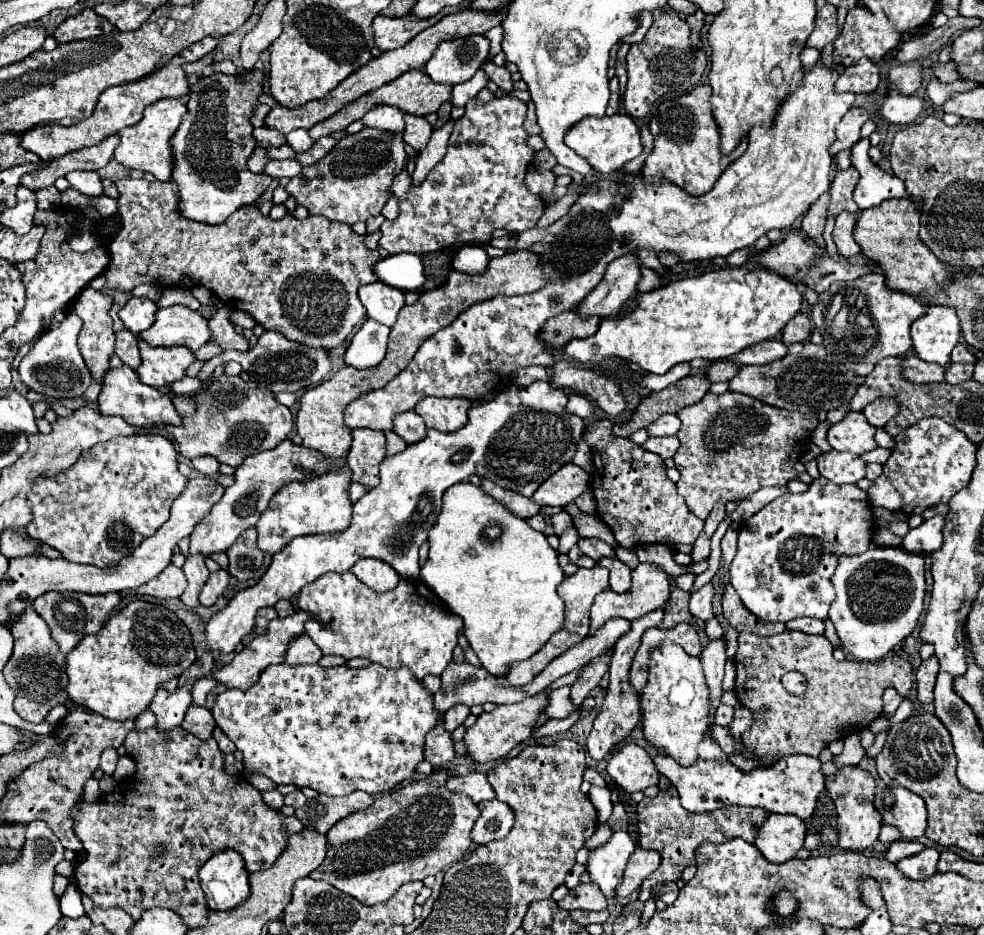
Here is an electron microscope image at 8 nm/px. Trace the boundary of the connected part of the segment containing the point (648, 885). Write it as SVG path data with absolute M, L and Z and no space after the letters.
M671 786L669 790L659 792L655 798L643 798L637 804L637 816L639 816L639 844L643 848L659 850L663 856L661 866L655 870L655 874L651 874L641 884L639 900L647 902L655 884L679 880L685 868L695 866L695 852L701 844L705 842L723 844L733 838L743 838L747 842L753 842L757 836L757 828L761 828L761 824L769 818L769 812L763 808L753 808L753 806L725 806L721 810L693 814L679 804L679 794Z

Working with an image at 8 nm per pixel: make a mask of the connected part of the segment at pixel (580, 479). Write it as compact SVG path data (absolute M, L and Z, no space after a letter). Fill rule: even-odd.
M565 464L553 478L545 480L533 494L533 500L539 506L555 506L555 508L565 508L569 502L573 502L577 496L587 492L589 486L589 474L575 466L575 464Z

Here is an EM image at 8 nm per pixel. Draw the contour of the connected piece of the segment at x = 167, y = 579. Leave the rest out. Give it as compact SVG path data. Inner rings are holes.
M169 564L157 578L149 580L139 588L141 596L155 598L179 598L185 590L185 574L181 568Z

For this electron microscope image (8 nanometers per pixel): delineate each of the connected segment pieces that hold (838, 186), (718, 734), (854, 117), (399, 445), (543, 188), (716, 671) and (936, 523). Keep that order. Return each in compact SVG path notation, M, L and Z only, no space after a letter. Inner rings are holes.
M853 166L847 172L837 170L837 174L831 182L831 190L829 190L829 194L831 194L831 204L827 210L829 216L835 218L843 210L851 212L851 214L859 212L859 206L853 202L853 196L851 196L855 184L857 184L857 172L853 170Z
M713 726L713 728L711 728L711 735L713 740L721 746L721 750L725 750L725 754L735 752L735 740L733 740L733 736L729 734L727 728L723 728L723 726Z
M851 108L841 118L841 122L837 124L837 140L835 140L835 146L833 146L833 156L839 154L841 150L847 150L847 148L851 148L853 144L859 142L859 138L861 138L861 126L867 120L869 120L869 114L863 108Z
M387 430L385 432L385 438L387 438L387 454L397 454L397 452L403 452L407 448L407 444L393 432L393 430Z
M531 166L527 170L527 176L525 176L525 184L529 188L529 192L533 192L535 196L539 196L545 204L549 202L549 194L553 190L553 186L569 186L569 180L571 176L557 176L555 180L555 174L553 172L547 172L547 170L541 170L537 166Z
M723 638L711 640L701 654L701 662L703 662L705 678L707 678L709 690L711 690L711 716L713 716L715 708L719 706L721 694L723 694L721 680L723 680L723 668L727 662L727 642Z
M937 514L935 518L925 520L921 526L911 528L903 538L901 546L907 552L915 554L927 554L939 550L943 546L943 526L945 526L945 516Z

